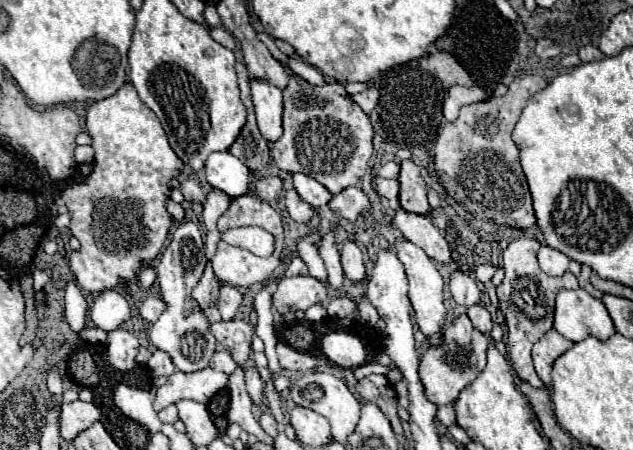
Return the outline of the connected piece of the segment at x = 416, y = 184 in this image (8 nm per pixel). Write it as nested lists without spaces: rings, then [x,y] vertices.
[[[413,160],[401,162],[399,182],[401,182],[401,190],[399,190],[401,208],[407,212],[427,214],[427,210],[431,210],[427,202],[427,184],[421,178],[421,170]]]

